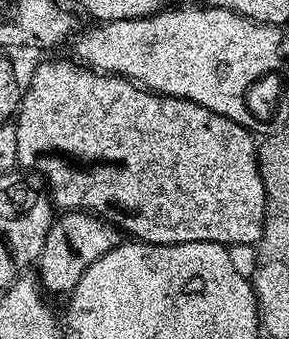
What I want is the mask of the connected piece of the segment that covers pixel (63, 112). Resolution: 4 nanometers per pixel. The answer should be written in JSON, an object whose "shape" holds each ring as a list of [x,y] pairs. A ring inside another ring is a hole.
{"shape":[[[46,60],[30,76],[30,85],[25,85],[22,104],[18,108],[16,123],[16,154],[24,169],[39,172],[50,183],[48,196],[59,209],[68,212],[92,212],[106,219],[119,232],[144,244],[179,244],[180,242],[216,242],[227,246],[234,244],[257,245],[262,236],[262,223],[266,217],[266,191],[258,169],[256,140],[250,137],[249,127],[232,122],[226,116],[216,114],[204,106],[179,96],[164,96],[149,88],[143,88],[124,76],[111,76],[95,72],[93,68],[67,60]]]}

